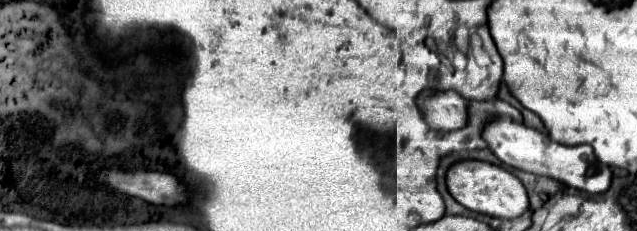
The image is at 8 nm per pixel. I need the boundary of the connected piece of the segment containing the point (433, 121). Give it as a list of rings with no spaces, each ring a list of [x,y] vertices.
[[[427,91],[419,99],[419,107],[427,125],[435,131],[453,131],[467,123],[467,101],[455,91]]]

